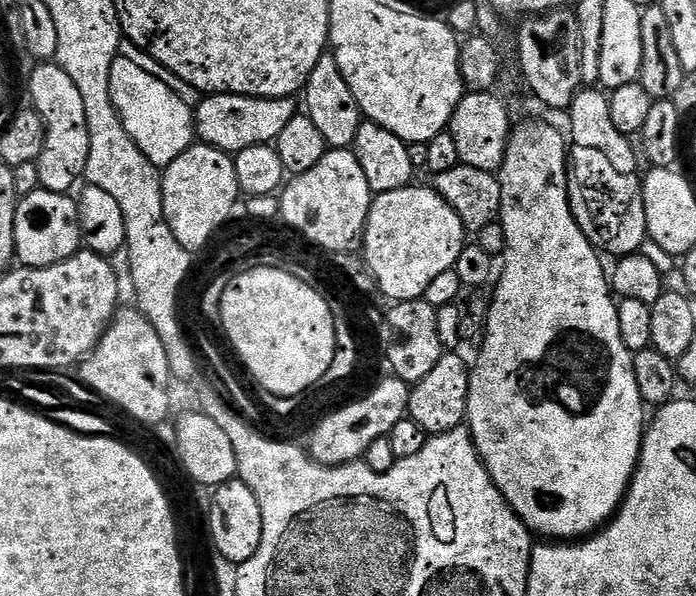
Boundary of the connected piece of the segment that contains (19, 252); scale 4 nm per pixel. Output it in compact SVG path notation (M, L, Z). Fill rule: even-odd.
M43 190L32 192L17 203L14 242L22 242L16 244L16 260L23 267L54 266L81 251L80 215L76 205L77 201L71 195Z

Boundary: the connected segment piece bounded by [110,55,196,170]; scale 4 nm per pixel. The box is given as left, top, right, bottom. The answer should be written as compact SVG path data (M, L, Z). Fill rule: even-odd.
M117 55L110 66L110 94L126 134L134 138L138 150L146 154L148 161L158 169L167 168L178 154L192 147L196 136L194 108L187 99L170 91L170 86L157 82L151 74L146 74L142 66L130 62L125 56Z

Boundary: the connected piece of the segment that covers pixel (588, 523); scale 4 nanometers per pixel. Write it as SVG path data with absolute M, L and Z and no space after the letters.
M526 120L522 123L519 121L509 136L498 179L502 186L502 206L498 223L504 228L506 246L502 257L502 271L494 288L488 326L482 333L484 345L481 346L480 357L477 358L476 364L474 360L474 367L470 372L466 424L472 433L472 441L476 443L480 461L496 483L496 489L504 495L504 501L517 512L529 532L556 542L576 542L599 532L616 515L628 495L628 486L632 483L636 463L640 460L640 448L644 445L646 405L640 397L635 378L635 368L632 365L634 353L628 349L626 342L622 342L622 330L618 328L617 301L614 299L609 273L606 270L604 273L604 264L600 261L601 253L588 241L572 213L572 199L568 197L570 164L565 133L563 136L554 125L544 120Z

